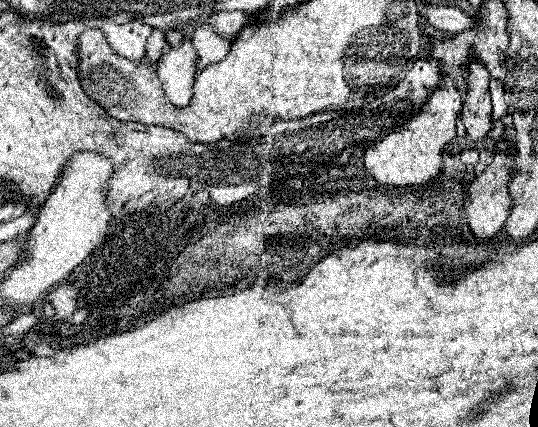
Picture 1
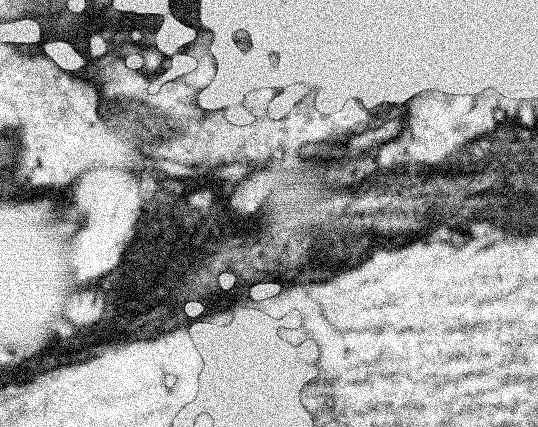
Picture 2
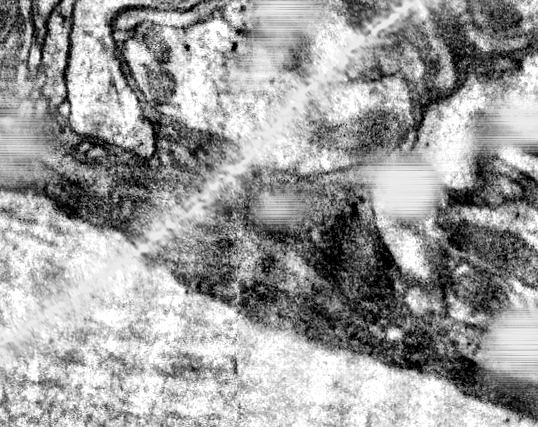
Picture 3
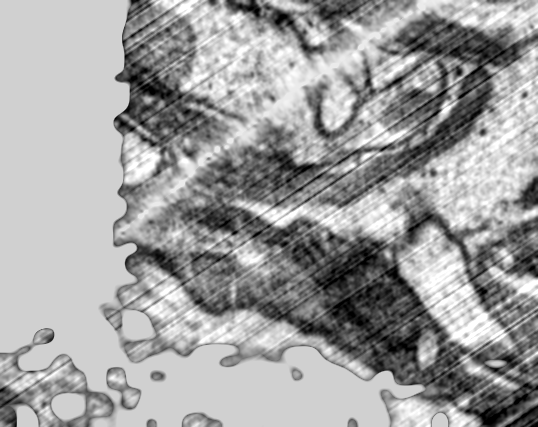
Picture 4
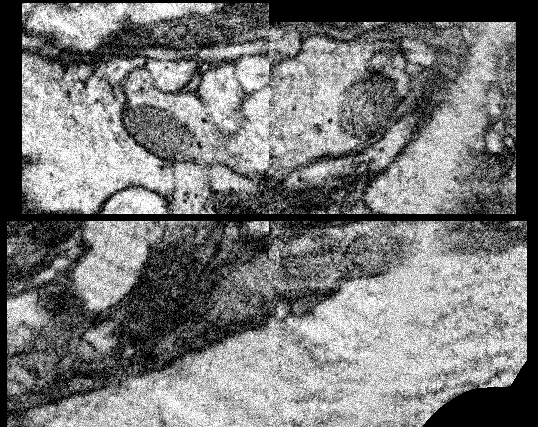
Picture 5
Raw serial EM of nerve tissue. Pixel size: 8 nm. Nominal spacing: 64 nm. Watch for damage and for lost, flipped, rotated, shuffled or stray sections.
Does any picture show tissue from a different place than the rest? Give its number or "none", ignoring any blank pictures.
none

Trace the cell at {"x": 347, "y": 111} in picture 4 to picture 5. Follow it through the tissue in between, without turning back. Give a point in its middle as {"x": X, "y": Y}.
{"x": 222, "y": 94}

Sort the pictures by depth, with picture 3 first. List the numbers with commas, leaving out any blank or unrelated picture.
3, 2, 5, 1, 4

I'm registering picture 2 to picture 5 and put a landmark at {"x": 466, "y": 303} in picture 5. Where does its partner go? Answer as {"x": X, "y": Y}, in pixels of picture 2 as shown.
{"x": 486, "y": 295}

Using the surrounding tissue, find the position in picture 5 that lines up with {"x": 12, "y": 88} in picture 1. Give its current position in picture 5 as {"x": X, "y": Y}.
{"x": 53, "y": 131}

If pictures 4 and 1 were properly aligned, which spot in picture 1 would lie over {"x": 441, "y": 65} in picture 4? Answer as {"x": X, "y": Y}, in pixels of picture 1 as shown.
{"x": 74, "y": 33}

